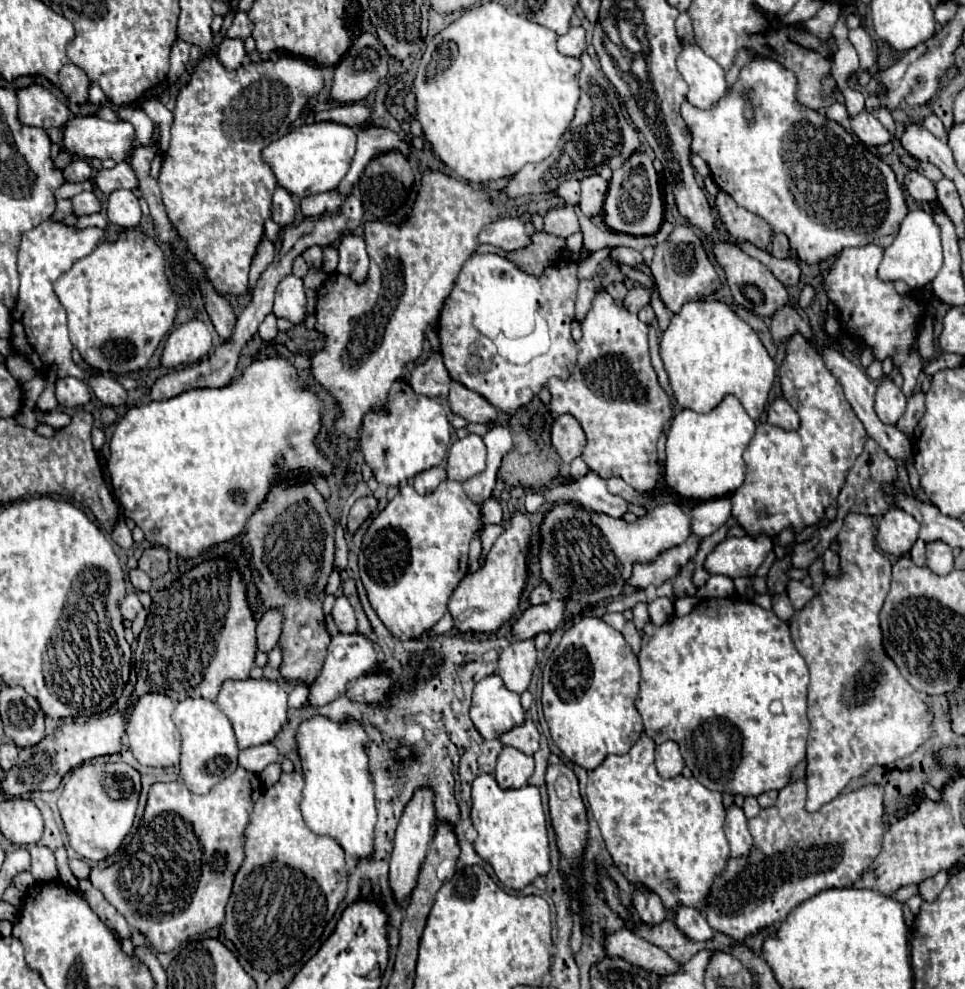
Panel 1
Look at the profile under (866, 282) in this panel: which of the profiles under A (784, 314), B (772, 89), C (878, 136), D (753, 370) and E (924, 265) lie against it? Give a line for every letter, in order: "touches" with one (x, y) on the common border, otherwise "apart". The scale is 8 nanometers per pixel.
A: apart
B: touches (860, 246)
C: apart
D: apart
E: touches (878, 269)

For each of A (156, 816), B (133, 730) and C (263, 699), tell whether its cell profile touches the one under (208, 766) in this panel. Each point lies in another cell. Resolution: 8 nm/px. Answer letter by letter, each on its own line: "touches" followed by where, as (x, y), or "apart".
A: touches (210, 789)
B: touches (178, 732)
C: touches (230, 722)

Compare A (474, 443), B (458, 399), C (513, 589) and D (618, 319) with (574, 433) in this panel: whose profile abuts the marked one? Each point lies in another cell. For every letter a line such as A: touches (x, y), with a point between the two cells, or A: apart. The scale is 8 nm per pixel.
A: apart
B: apart
C: apart
D: touches (580, 426)

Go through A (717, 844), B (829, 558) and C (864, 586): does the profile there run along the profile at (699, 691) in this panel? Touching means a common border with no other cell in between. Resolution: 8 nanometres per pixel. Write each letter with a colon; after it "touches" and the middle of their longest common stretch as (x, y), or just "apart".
A: touches (706, 786)
B: apart
C: touches (807, 685)

